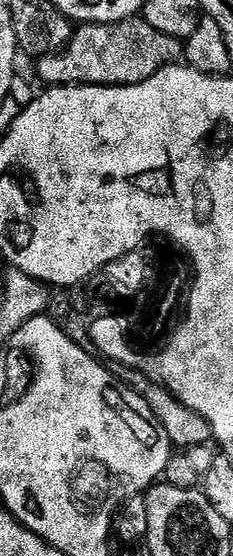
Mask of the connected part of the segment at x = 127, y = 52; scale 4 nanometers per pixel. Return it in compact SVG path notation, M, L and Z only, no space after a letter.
M142 16L123 18L120 22L93 22L84 24L73 33L68 45L58 54L45 54L39 59L36 74L42 81L54 86L133 86L142 84L142 80L150 80L162 68L175 66L184 57L184 44L181 39L166 36L166 32L158 32L158 28L150 28L150 24Z

